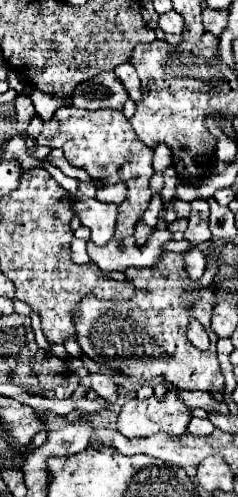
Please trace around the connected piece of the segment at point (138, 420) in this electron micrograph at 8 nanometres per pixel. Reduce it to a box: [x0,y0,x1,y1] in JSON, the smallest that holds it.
[117,388,191,438]

